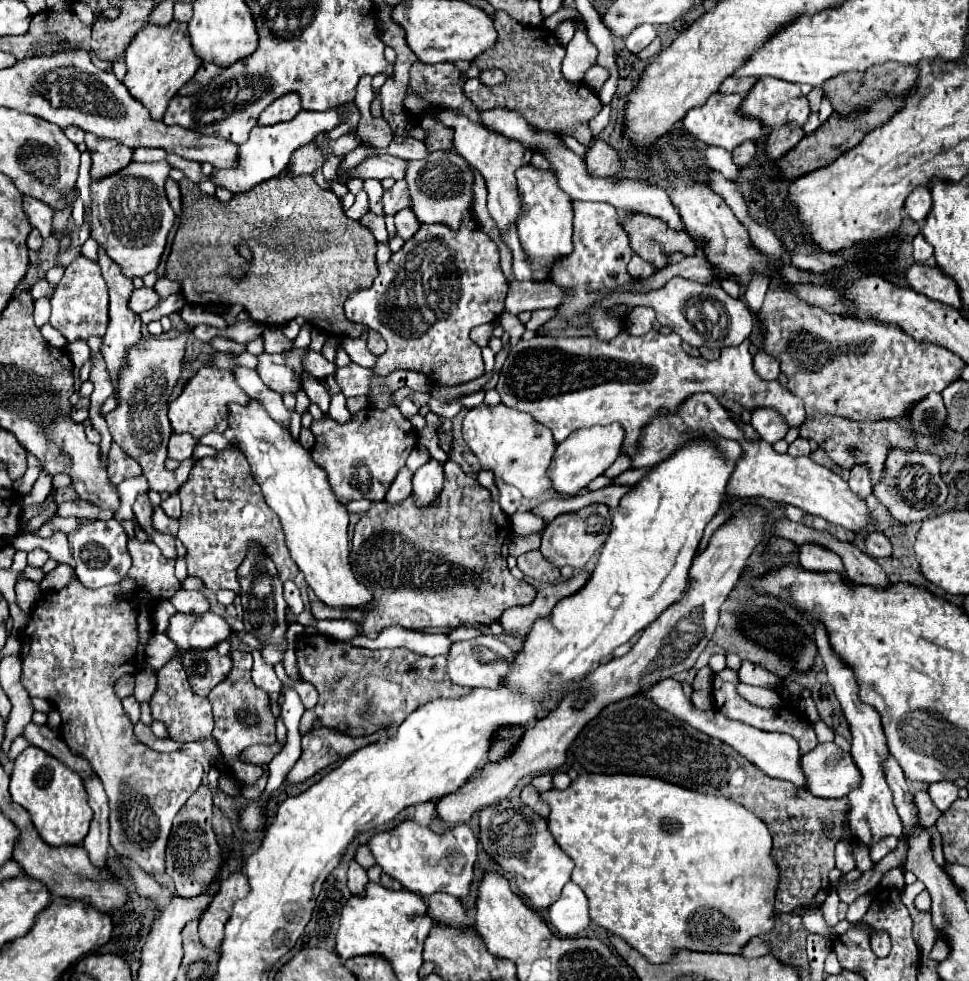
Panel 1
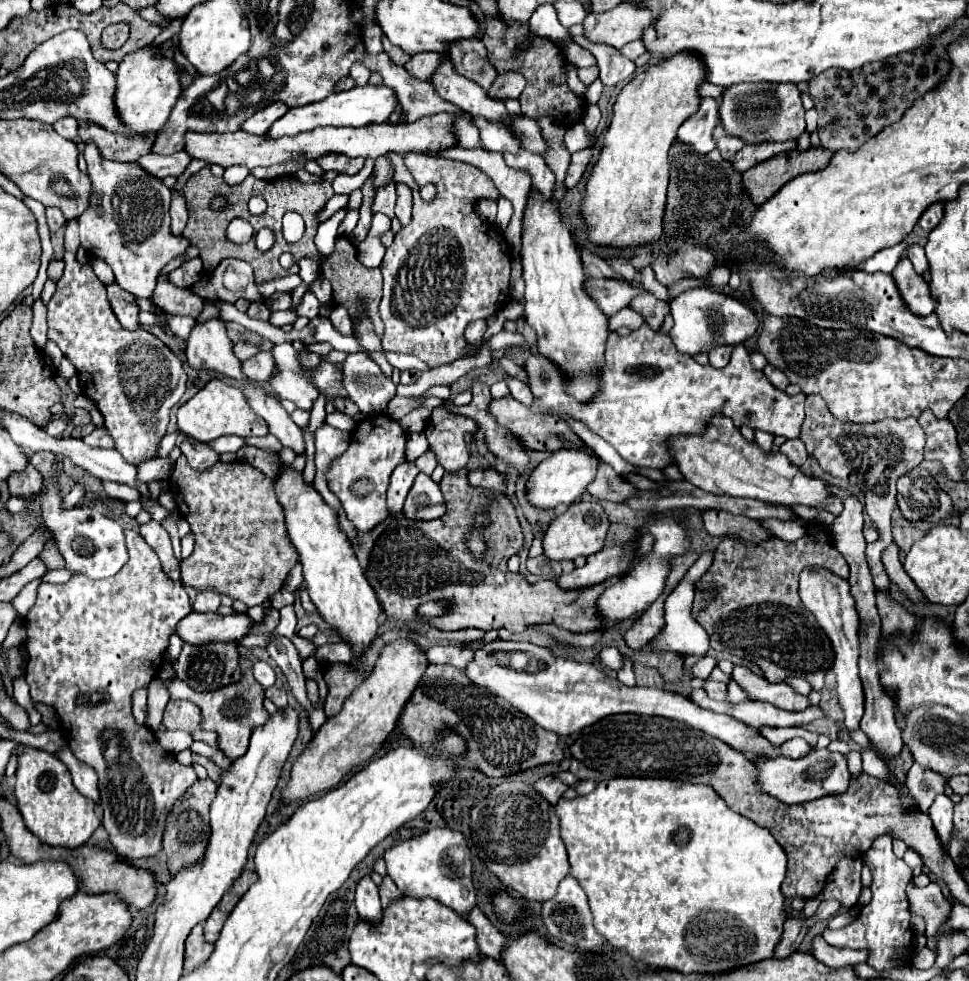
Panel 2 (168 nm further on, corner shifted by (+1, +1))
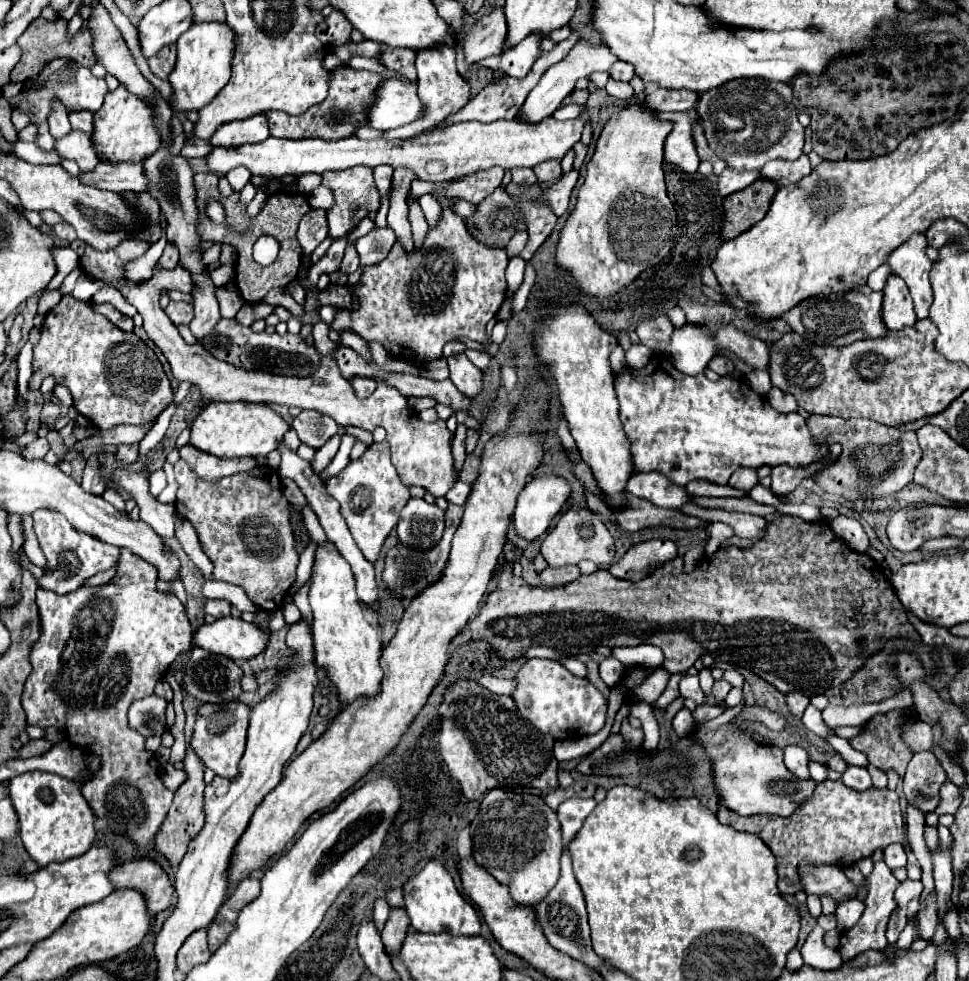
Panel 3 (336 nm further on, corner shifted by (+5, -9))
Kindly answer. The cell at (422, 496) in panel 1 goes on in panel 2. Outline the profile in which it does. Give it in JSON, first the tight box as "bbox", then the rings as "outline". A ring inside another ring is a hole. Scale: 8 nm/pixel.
{"bbox":[403,473,445,519],"outline":[[[419,473],[403,507],[403,515],[409,519],[439,519],[445,513],[445,501],[439,485],[425,473]]]}

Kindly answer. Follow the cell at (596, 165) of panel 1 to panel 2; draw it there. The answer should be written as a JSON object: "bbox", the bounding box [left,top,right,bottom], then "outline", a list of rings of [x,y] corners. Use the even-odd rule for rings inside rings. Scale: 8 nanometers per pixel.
{"bbox":[565,147,593,189],"outline":[[[587,147],[587,149],[577,151],[577,153],[571,155],[571,165],[569,165],[569,169],[567,169],[567,179],[565,179],[567,189],[575,187],[575,185],[581,181],[583,173],[585,173],[585,169],[587,169],[587,161],[591,159],[591,155],[593,155],[593,147]]]}

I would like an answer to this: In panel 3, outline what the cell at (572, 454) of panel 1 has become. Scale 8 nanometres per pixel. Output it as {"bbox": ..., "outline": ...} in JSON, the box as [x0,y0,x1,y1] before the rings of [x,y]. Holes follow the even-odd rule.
{"bbox":[513,475,571,541],"outline":[[[555,475],[533,477],[517,499],[513,515],[515,533],[527,541],[541,537],[569,495],[571,487],[565,479]]]}

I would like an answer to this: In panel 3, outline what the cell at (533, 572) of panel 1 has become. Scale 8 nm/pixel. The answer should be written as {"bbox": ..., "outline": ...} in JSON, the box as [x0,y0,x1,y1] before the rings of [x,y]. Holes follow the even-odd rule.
{"bbox":[539,565,581,587],"outline":[[[567,565],[567,567],[559,567],[559,569],[549,567],[539,575],[539,579],[545,587],[561,587],[561,585],[567,585],[567,583],[579,579],[579,577],[581,577],[581,571],[577,565]]]}

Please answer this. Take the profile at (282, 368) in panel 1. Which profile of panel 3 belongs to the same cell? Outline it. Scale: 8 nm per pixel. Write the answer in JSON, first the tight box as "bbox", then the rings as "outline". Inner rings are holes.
{"bbox":[293,411,339,449],"outline":[[[301,411],[293,421],[293,429],[297,431],[301,443],[321,449],[339,431],[339,425],[317,411]]]}

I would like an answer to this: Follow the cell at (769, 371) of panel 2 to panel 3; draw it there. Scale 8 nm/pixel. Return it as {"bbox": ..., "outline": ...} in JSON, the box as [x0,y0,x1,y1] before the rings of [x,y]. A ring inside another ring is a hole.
{"bbox":[767,387,799,413],"outline":[[[773,387],[773,389],[769,391],[767,399],[769,399],[771,407],[775,407],[775,411],[779,411],[779,413],[797,413],[797,409],[799,409],[795,397],[783,393],[783,391],[777,389],[777,387]]]}

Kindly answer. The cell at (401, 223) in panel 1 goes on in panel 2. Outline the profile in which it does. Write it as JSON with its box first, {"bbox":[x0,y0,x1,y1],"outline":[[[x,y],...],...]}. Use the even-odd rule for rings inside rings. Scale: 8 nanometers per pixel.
{"bbox":[395,183,411,225],"outline":[[[397,183],[395,217],[401,221],[401,225],[411,223],[411,189],[405,183]]]}

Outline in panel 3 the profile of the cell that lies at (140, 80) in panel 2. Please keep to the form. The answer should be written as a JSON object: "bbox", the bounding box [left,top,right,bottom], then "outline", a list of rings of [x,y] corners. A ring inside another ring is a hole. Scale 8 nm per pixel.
{"bbox":[91,87,159,163],"outline":[[[125,87],[109,91],[103,107],[93,117],[91,143],[99,161],[107,163],[141,163],[159,149],[159,133],[153,127],[153,109],[143,99],[131,95]]]}

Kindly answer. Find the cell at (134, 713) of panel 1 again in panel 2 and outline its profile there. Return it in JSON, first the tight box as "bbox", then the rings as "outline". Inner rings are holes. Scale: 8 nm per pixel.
{"bbox":[133,689,147,725],"outline":[[[139,689],[133,693],[133,717],[139,725],[143,725],[145,715],[147,715],[147,689]]]}

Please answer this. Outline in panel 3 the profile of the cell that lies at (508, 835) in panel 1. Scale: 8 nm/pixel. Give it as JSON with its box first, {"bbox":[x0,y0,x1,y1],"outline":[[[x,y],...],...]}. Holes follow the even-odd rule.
{"bbox":[471,789,561,907],"outline":[[[493,789],[485,795],[477,817],[471,823],[473,857],[501,885],[507,885],[519,905],[535,907],[559,879],[561,831],[555,811],[531,793]]]}

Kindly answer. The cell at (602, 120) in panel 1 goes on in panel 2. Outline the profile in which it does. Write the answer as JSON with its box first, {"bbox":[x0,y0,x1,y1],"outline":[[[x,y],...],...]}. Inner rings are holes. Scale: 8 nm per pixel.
{"bbox":[565,121,589,153],"outline":[[[579,121],[575,125],[571,125],[565,133],[565,147],[569,153],[575,153],[579,149],[589,147],[589,133],[585,129],[585,125]]]}

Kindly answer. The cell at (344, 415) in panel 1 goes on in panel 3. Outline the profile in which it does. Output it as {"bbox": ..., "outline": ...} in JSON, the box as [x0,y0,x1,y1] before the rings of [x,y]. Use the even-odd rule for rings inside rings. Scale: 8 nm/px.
{"bbox":[311,433,341,473],"outline":[[[337,433],[337,435],[331,437],[331,441],[327,441],[327,445],[323,445],[323,447],[315,453],[315,457],[313,457],[313,461],[311,461],[311,467],[313,467],[315,473],[321,473],[321,471],[333,461],[333,457],[335,457],[335,453],[337,453],[337,449],[339,449],[339,443],[341,443],[341,435]]]}

